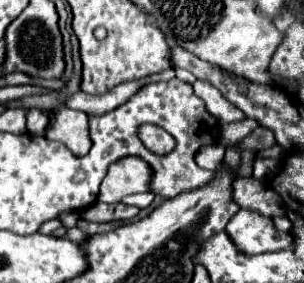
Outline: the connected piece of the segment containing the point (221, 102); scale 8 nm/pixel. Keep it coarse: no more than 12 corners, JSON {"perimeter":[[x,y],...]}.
{"perimeter":[[206,81],[194,83],[194,93],[218,121],[238,121],[244,113],[228,103]]}

